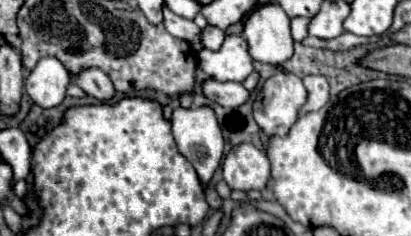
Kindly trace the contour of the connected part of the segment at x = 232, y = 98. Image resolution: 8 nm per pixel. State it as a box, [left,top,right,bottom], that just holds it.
[200,78,248,108]

